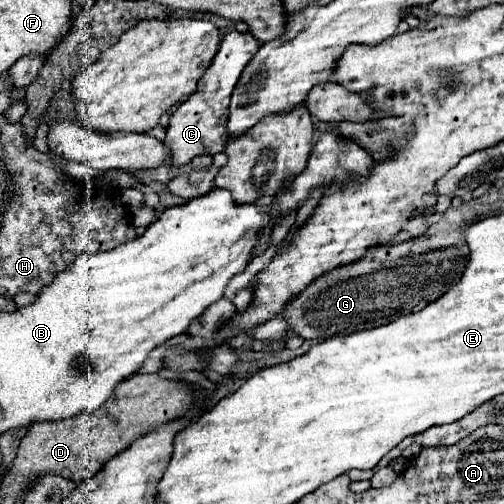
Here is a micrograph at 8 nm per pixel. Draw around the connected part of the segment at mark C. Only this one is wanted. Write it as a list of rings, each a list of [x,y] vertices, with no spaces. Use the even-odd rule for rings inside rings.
[[[231,31],[225,35],[221,49],[217,51],[213,63],[201,77],[197,91],[177,107],[177,111],[171,115],[167,137],[163,143],[167,143],[167,149],[171,151],[171,165],[183,167],[189,165],[199,155],[215,155],[225,151],[225,145],[229,141],[227,131],[227,117],[229,117],[229,99],[231,93],[241,77],[241,71],[251,61],[251,57],[257,53],[259,43],[251,37],[251,33],[239,33]]]

